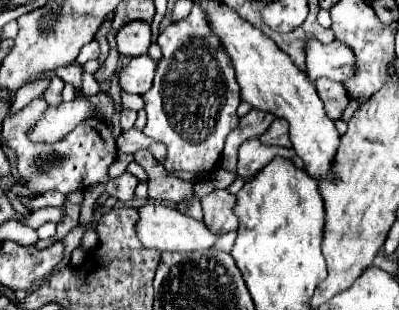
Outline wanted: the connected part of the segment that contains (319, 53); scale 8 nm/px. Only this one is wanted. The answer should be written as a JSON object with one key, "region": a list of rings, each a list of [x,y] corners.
{"region":[[[315,39],[307,41],[307,75],[315,81],[327,77],[345,83],[355,73],[355,53],[341,41],[323,45]]]}

